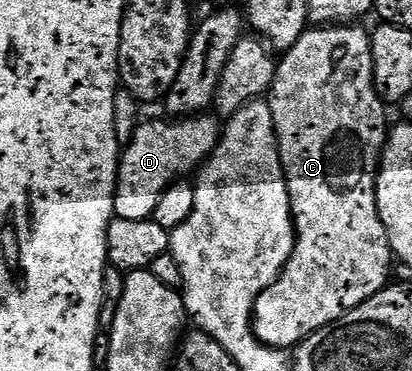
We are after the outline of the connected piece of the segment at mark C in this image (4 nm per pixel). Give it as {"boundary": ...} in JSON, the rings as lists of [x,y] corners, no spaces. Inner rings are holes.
{"boundary":[[[345,24],[327,28],[308,28],[304,35],[295,42],[289,50],[279,59],[276,67],[276,78],[272,81],[268,106],[274,116],[276,139],[280,145],[280,159],[284,165],[284,178],[288,182],[288,195],[292,201],[292,221],[296,230],[296,246],[292,249],[290,260],[284,266],[283,272],[276,277],[274,284],[258,296],[252,309],[252,330],[256,339],[269,348],[295,348],[303,339],[309,338],[314,332],[332,325],[344,315],[358,308],[366,300],[389,285],[388,265],[394,262],[391,246],[384,225],[380,220],[380,213],[376,204],[376,175],[380,168],[380,156],[384,152],[386,141],[386,126],[384,130],[384,110],[386,103],[380,99],[374,84],[372,71],[372,40],[369,31],[363,30],[360,24]]]}

